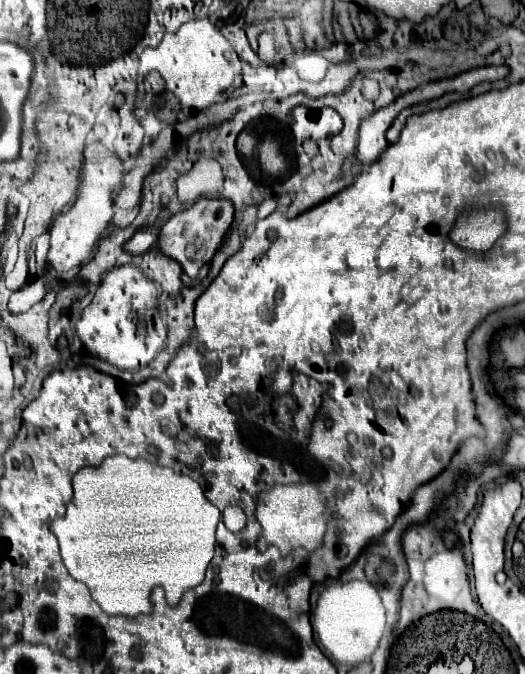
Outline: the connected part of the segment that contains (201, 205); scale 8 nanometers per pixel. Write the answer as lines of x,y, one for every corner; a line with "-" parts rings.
200,198
192,204
192,208
174,214
162,226
156,248
162,254
166,254
166,256
174,258
176,262
180,262
184,274
188,274
190,278
196,278
198,270
204,264
208,264
214,258
214,254
224,246
232,224
234,224
234,204
232,204
232,200
226,200
226,198

